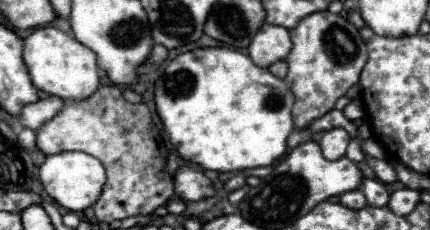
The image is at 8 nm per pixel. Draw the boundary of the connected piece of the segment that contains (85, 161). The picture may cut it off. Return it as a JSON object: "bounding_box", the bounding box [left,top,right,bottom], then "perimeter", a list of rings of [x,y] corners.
{"bounding_box":[39,152,105,212],"perimeter":[[[59,152],[59,154],[45,158],[45,162],[39,170],[39,178],[43,182],[45,192],[59,206],[63,206],[71,212],[83,212],[85,208],[93,206],[95,200],[99,198],[103,184],[105,184],[105,168],[97,158],[93,158],[85,152]]]}

